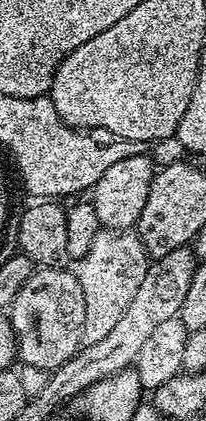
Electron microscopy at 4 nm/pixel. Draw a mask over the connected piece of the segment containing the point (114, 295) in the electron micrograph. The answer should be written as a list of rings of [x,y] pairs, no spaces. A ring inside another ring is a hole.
[[[100,229],[97,236],[93,236],[93,244],[89,244],[89,252],[85,252],[83,258],[78,259],[77,275],[80,280],[82,295],[85,296],[85,328],[82,329],[82,345],[97,344],[110,332],[121,320],[125,313],[125,308],[129,308],[129,300],[133,300],[133,295],[137,288],[141,288],[141,280],[145,280],[145,272],[149,265],[149,259],[145,248],[141,244],[138,233],[131,230],[104,230]]]

